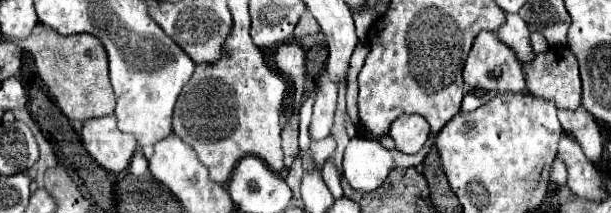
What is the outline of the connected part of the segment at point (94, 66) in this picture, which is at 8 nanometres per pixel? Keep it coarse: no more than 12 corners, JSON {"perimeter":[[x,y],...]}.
{"perimeter":[[37,23],[19,45],[71,121],[111,115],[95,35]]}

